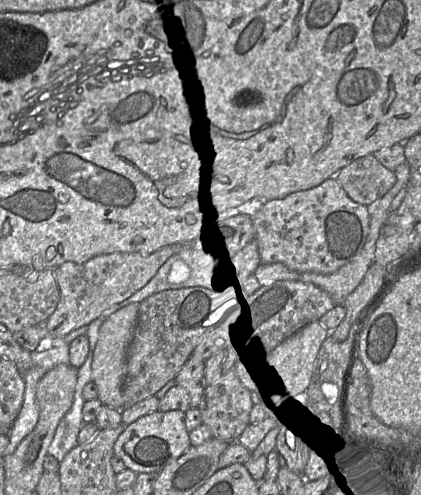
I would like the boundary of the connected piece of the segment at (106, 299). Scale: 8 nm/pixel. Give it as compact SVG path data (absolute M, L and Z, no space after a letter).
M176 243L164 246L148 255L119 252L96 256L82 264L74 262L61 264L54 269L60 300L46 321L48 336L52 340L60 341L71 331L88 326L106 309L123 302L144 287L170 257L188 246L190 244Z

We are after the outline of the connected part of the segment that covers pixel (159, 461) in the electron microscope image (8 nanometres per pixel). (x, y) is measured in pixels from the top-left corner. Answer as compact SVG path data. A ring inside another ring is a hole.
M157 410L142 416L135 422L127 425L114 444L114 454L121 459L127 469L136 473L160 473L168 464L177 460L191 445L189 432L185 426L185 412L171 410L162 412Z

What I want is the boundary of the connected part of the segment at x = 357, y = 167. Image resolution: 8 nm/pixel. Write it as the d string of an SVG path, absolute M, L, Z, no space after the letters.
M372 154L343 167L335 179L353 201L365 206L383 197L397 180Z

